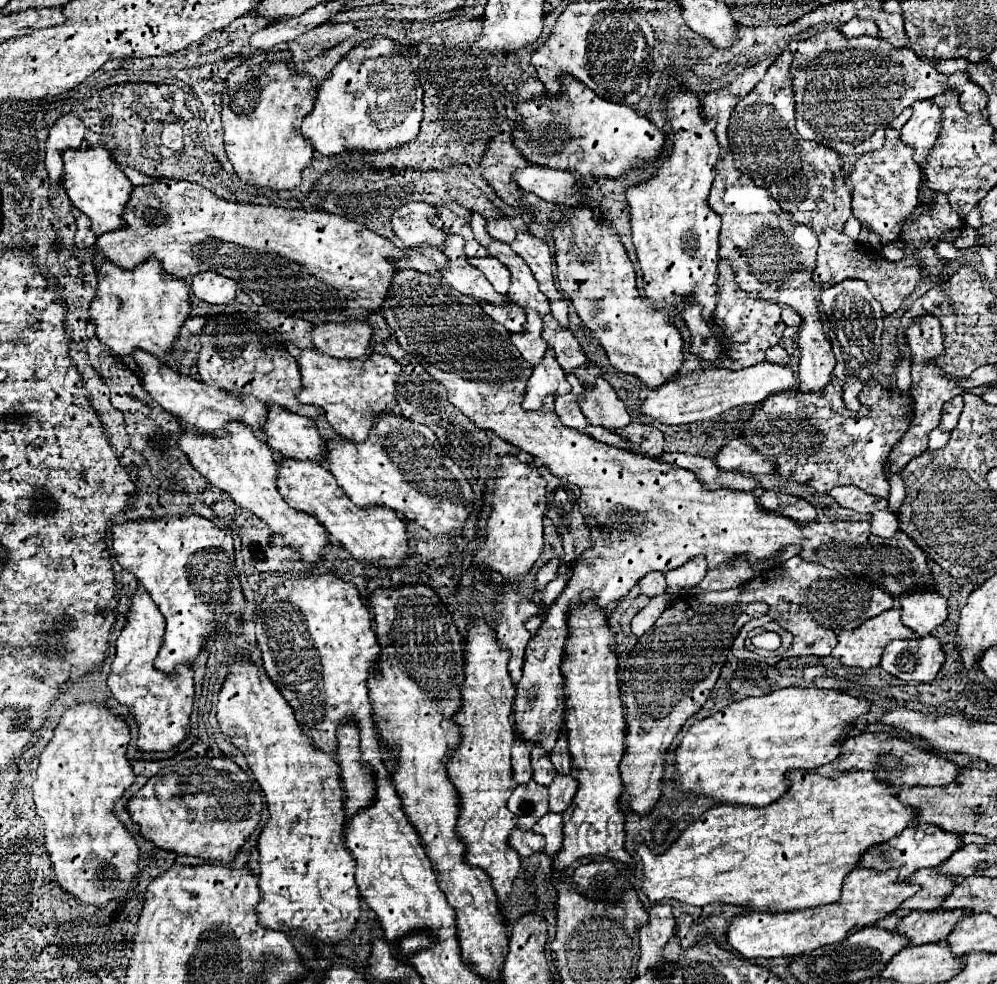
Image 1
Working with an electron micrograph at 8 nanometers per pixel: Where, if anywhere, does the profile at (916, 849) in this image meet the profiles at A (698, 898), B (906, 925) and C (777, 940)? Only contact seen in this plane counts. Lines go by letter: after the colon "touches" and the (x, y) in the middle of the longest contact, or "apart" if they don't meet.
A: touches (886, 841)
B: apart
C: touches (884, 870)

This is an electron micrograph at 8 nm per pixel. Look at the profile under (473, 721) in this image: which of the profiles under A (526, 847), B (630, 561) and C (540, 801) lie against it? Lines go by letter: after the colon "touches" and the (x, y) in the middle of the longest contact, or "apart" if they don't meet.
A: touches (511, 847)
B: touches (511, 712)
C: touches (509, 809)

